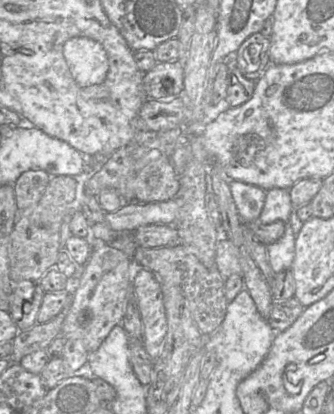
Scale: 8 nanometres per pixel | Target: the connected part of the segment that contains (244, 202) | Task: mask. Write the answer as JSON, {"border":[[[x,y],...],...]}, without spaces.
{"border":[[[229,180],[229,187],[241,220],[244,223],[257,221],[265,203],[266,191],[237,180]]]}

